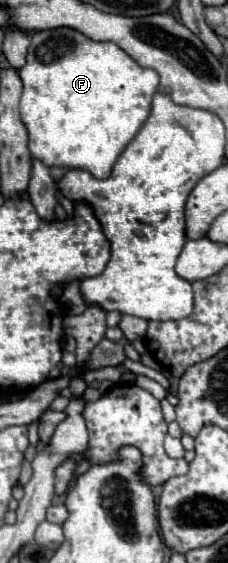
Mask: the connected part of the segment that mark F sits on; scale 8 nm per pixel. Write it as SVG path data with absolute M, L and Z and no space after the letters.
M55 28L55 30L33 32L31 34L31 46L29 46L29 52L27 52L27 64L19 70L19 78L23 80L23 96L21 96L19 112L21 112L21 120L25 122L25 126L29 130L29 150L31 150L31 156L41 160L41 162L45 162L45 166L61 166L61 168L81 168L81 170L87 170L93 178L107 178L111 174L113 162L117 160L121 150L129 144L129 140L137 134L141 124L147 120L149 110L151 110L153 94L157 92L157 86L159 86L159 74L155 70L151 70L151 68L139 66L117 44L113 44L113 42L95 42L95 40L83 36L81 32L73 30L73 28Z

